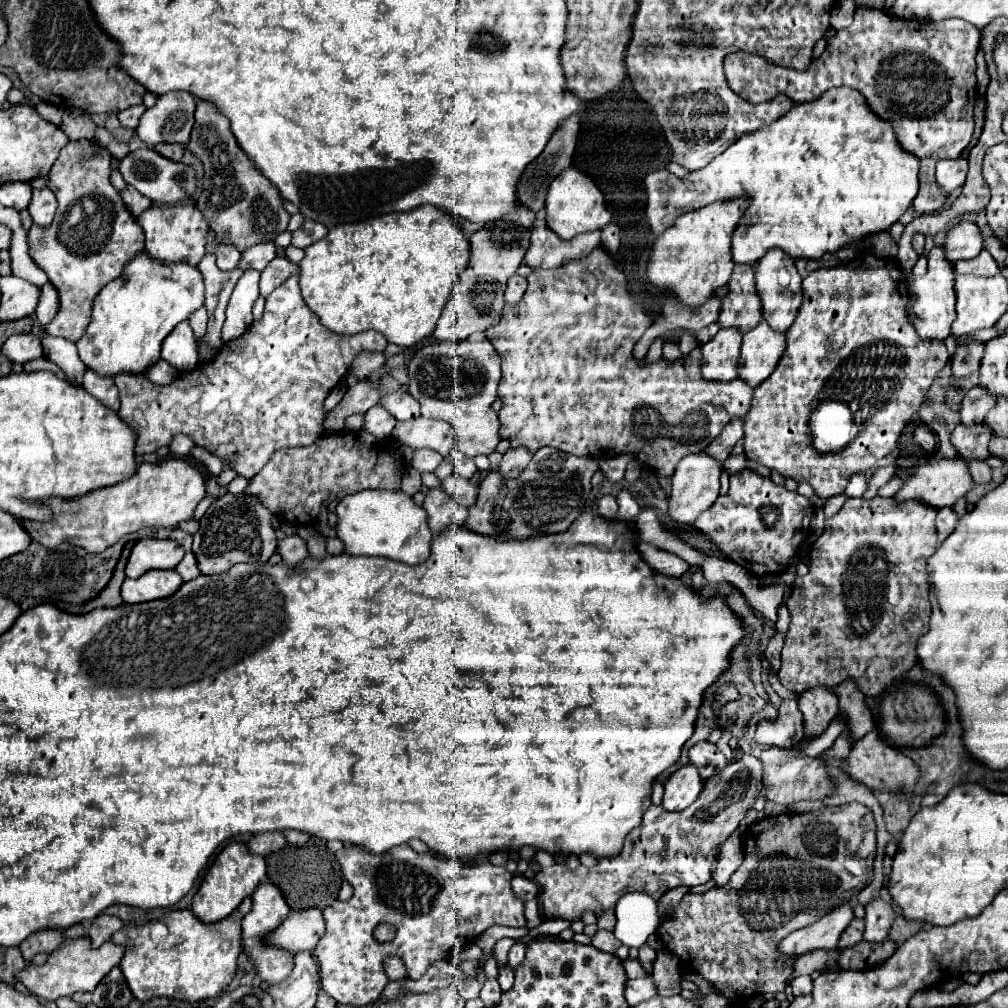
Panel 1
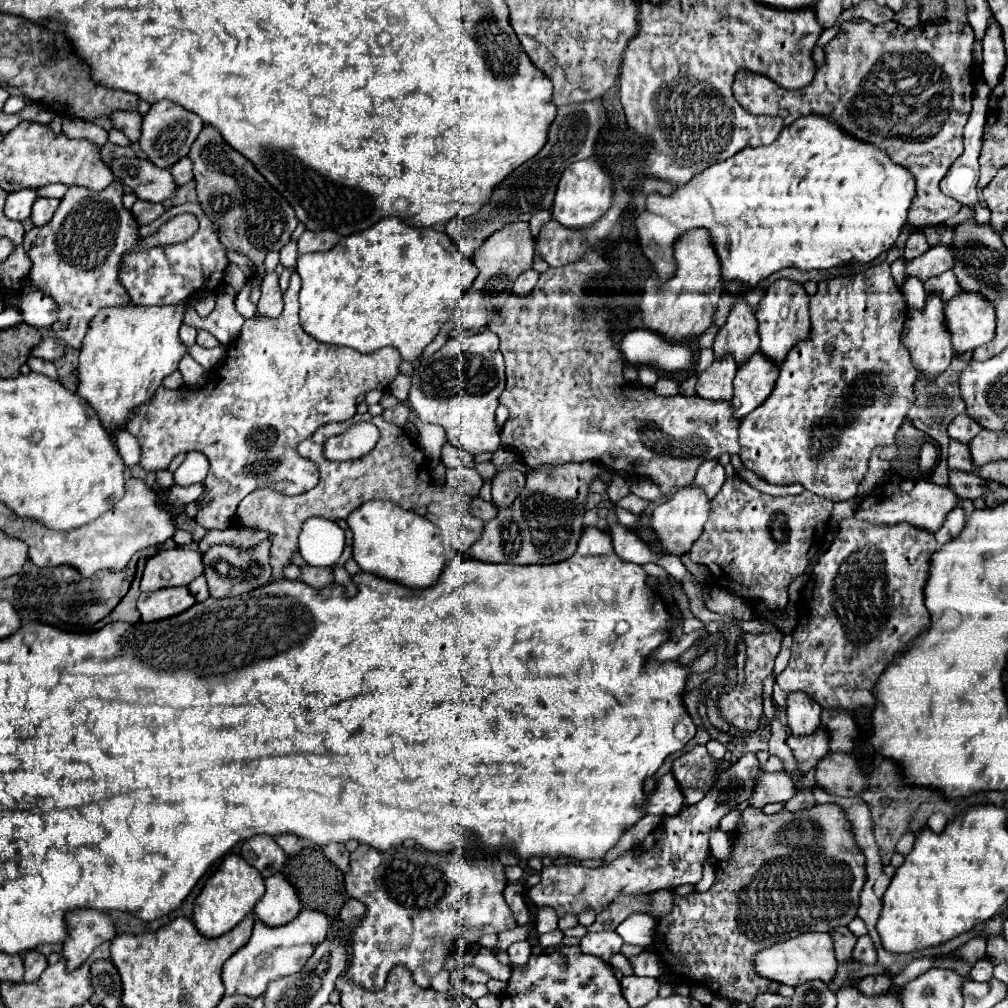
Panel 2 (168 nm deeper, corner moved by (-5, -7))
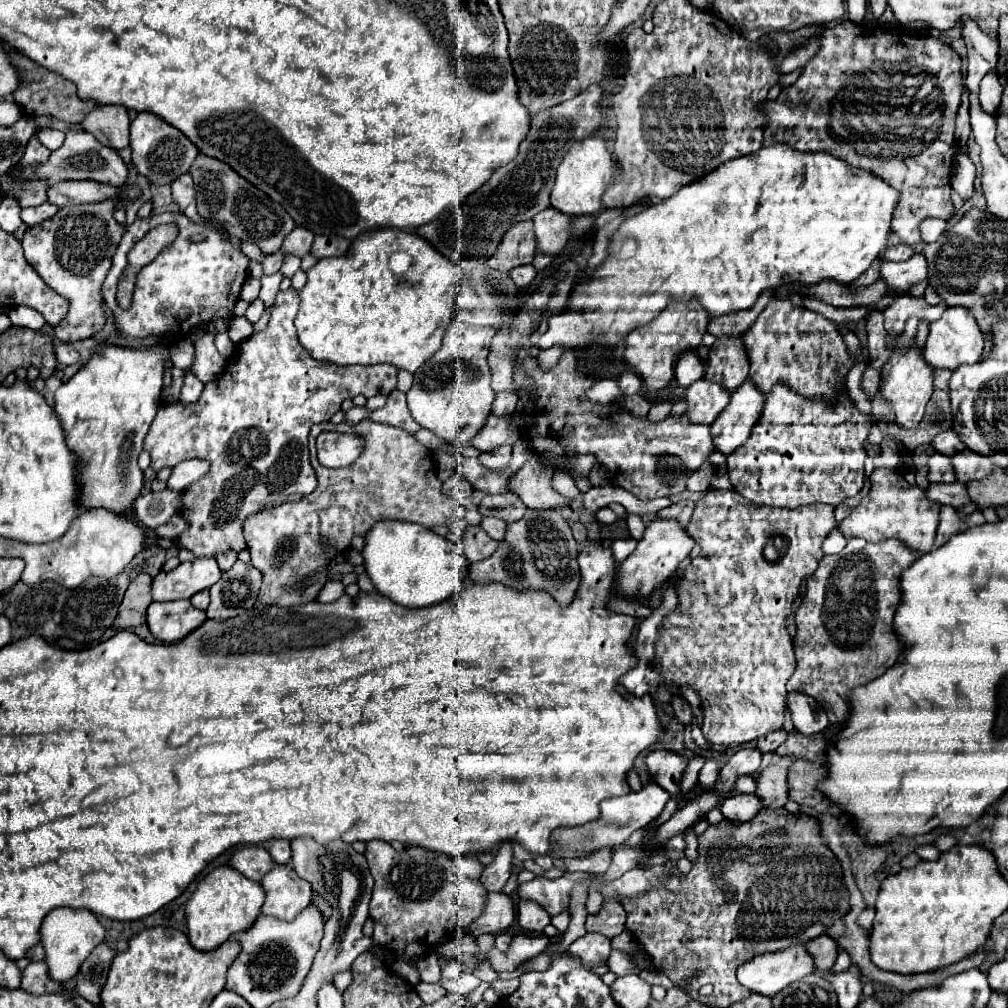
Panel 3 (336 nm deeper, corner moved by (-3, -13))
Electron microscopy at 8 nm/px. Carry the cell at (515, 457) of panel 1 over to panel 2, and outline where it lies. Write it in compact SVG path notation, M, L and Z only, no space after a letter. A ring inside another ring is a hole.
M507 468L495 474L493 478L493 504L495 506L509 506L523 490L525 486L525 476L517 468Z

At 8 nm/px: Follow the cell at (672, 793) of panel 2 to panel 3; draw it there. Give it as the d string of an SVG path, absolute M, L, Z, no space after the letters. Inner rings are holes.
M655 782L645 784L639 792L629 792L625 796L607 798L605 802L599 804L601 816L597 820L581 824L581 826L573 826L573 828L557 828L551 834L551 844L553 844L551 856L557 856L557 858L585 858L585 856L595 854L603 848L613 850L617 846L623 846L635 830L647 826L649 822L653 822L661 814L667 800L669 800L669 794Z

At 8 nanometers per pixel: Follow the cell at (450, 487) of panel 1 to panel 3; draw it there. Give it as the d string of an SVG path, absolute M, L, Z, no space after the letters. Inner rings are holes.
M483 518L481 520L481 528L489 534L489 538L493 538L497 542L503 542L507 524L503 520L499 520L499 518Z

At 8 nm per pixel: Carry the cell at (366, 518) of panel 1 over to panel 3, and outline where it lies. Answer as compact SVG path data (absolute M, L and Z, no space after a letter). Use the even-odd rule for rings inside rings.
M379 522L365 538L365 568L375 588L407 608L423 608L451 598L469 572L461 548L435 532L411 522Z

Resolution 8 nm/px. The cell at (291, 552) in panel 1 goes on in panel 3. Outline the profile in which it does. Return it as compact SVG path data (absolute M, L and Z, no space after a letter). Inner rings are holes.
M331 580L327 586L325 586L325 590L321 590L321 594L319 594L319 602L335 602L335 600L339 600L341 596L345 594L345 586L339 582L339 580Z

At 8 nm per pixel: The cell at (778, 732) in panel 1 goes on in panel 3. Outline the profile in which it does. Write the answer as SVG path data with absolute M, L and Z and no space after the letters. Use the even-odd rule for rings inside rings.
M791 692L787 696L787 708L793 716L795 732L799 732L799 734L811 736L811 734L825 730L829 724L825 710L807 694Z

